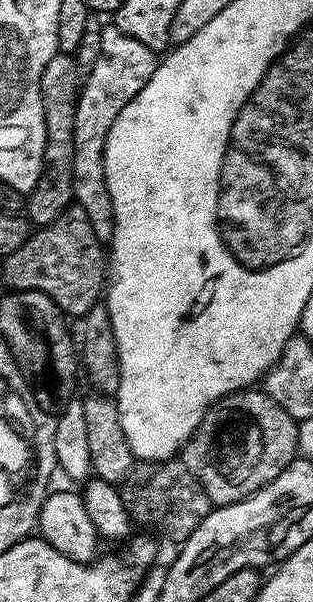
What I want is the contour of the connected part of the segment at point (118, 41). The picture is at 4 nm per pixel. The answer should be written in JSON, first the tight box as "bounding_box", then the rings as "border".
{"bounding_box":[73,33,158,241],"border":[[[113,33],[105,52],[97,59],[83,79],[83,86],[77,96],[75,109],[75,165],[73,166],[73,197],[76,206],[87,213],[91,220],[91,229],[95,229],[95,237],[102,241],[113,238],[113,206],[107,193],[105,180],[105,142],[107,133],[119,117],[119,113],[130,103],[151,81],[151,73],[155,73],[158,56],[147,45],[129,39],[126,35]]]}

